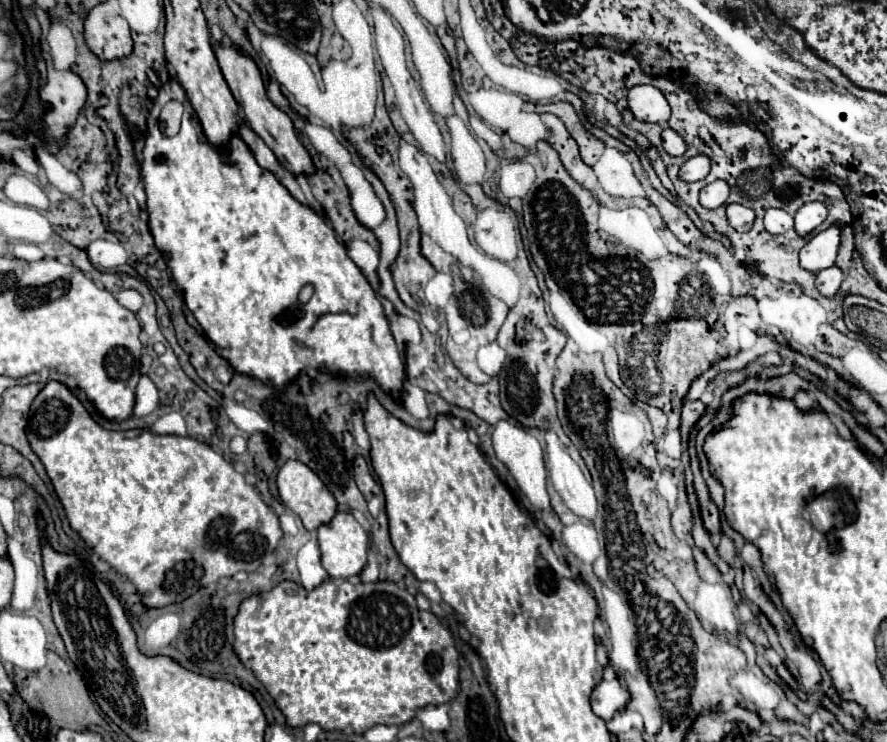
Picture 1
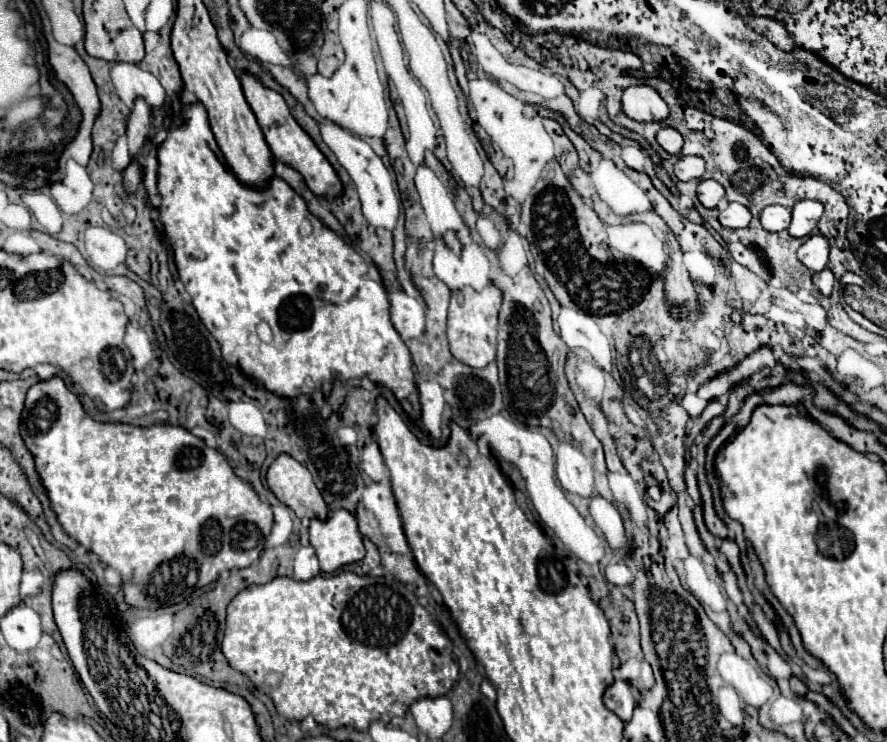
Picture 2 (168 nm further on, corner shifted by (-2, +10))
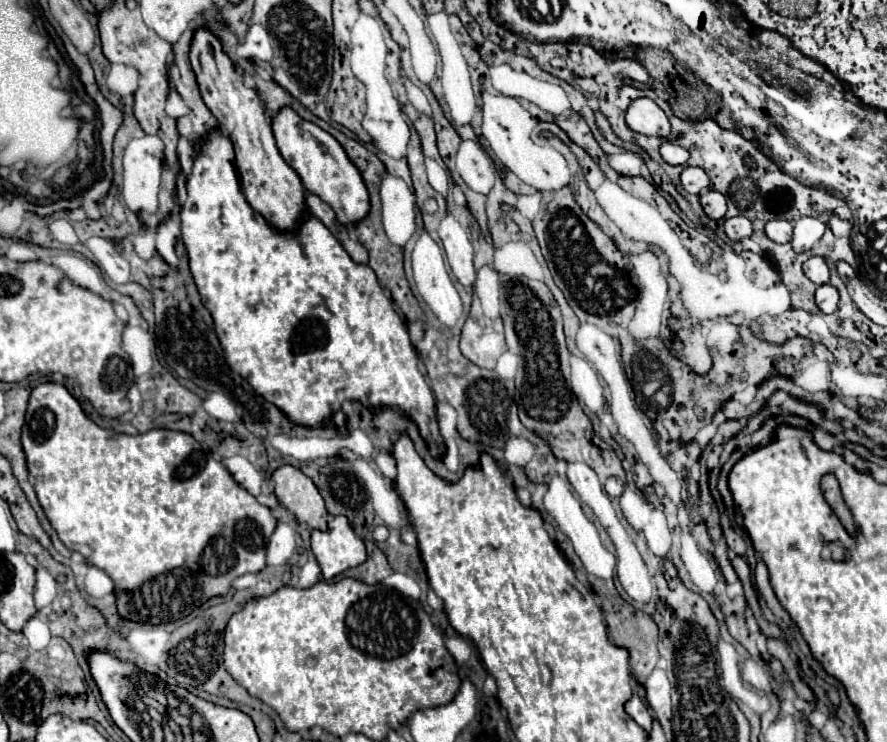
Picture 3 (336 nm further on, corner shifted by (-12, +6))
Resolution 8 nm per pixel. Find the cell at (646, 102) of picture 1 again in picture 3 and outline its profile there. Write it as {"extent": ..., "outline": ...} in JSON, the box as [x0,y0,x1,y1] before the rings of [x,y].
{"extent":[627,98,671,136],"outline":[[[637,98],[631,102],[629,110],[627,110],[627,126],[633,132],[645,134],[645,136],[669,136],[671,124],[665,116],[665,112],[657,106],[655,100],[651,98]]]}

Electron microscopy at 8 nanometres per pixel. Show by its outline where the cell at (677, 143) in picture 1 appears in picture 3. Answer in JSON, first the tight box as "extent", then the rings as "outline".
{"extent":[661,140,689,166],"outline":[[[665,140],[661,144],[661,156],[667,164],[681,164],[683,166],[689,160],[689,152],[683,146],[679,146],[675,142],[669,142],[669,140]]]}

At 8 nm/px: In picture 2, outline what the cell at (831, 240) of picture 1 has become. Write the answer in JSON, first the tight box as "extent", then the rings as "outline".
{"extent":[797,236,829,272],"outline":[[[811,236],[799,250],[797,258],[811,270],[821,272],[829,260],[829,242],[823,236]]]}

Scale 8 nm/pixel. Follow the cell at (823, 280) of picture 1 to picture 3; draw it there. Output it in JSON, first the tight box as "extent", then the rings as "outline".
{"extent":[815,284,839,314],"outline":[[[821,284],[817,288],[817,292],[815,292],[815,302],[817,302],[821,312],[825,312],[825,314],[835,312],[837,306],[839,306],[839,292],[837,292],[837,288],[831,286],[831,284]]]}

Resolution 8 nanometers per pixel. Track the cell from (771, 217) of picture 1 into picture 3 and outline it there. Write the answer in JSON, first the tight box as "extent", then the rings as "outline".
{"extent":[765,220,793,242],"outline":[[[769,220],[765,226],[765,234],[773,240],[773,242],[789,242],[793,236],[793,224],[789,220]]]}

